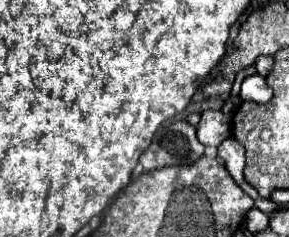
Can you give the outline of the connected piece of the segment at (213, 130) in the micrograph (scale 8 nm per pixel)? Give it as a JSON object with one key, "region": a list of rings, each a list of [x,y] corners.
{"region":[[[212,110],[210,119],[202,119],[200,126],[197,126],[196,134],[198,140],[205,147],[219,147],[229,135],[231,135],[231,118],[222,111]]]}

